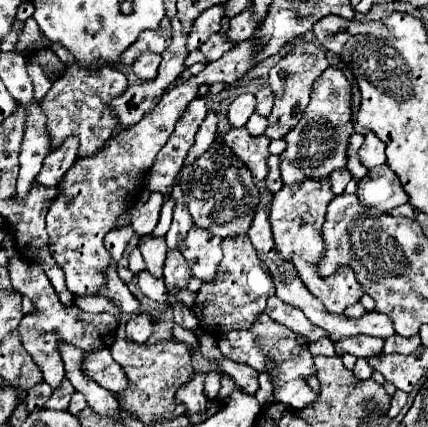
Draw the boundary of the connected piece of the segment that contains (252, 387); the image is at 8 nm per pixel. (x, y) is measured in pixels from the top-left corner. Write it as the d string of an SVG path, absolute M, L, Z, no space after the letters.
M221 358L219 362L219 370L223 370L225 374L233 376L235 382L247 392L247 394L255 394L257 390L257 370L247 366L247 364L239 364L239 362L233 362L229 358Z

